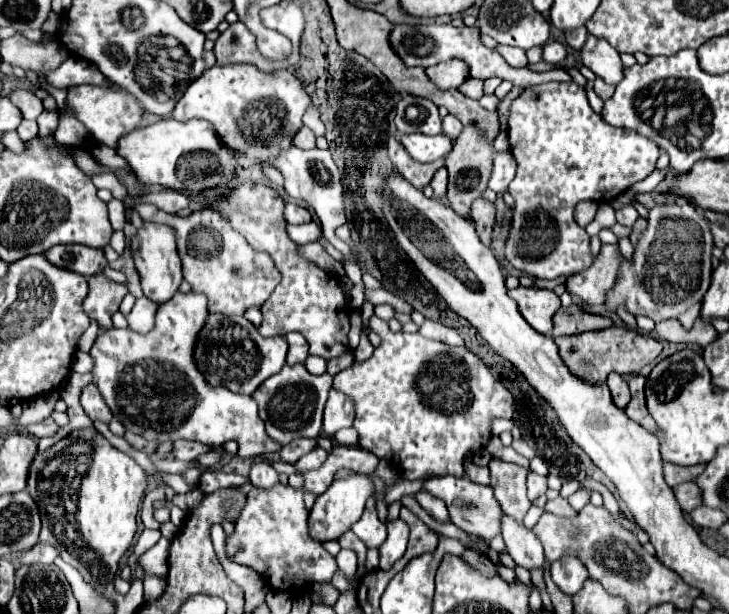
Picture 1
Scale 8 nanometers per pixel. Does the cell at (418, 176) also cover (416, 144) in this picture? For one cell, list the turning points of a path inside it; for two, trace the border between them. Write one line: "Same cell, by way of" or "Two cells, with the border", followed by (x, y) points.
Two cells, with the border (399, 138), (405, 145), (406, 151), (417, 162), (431, 163), (441, 158), (446, 159)

